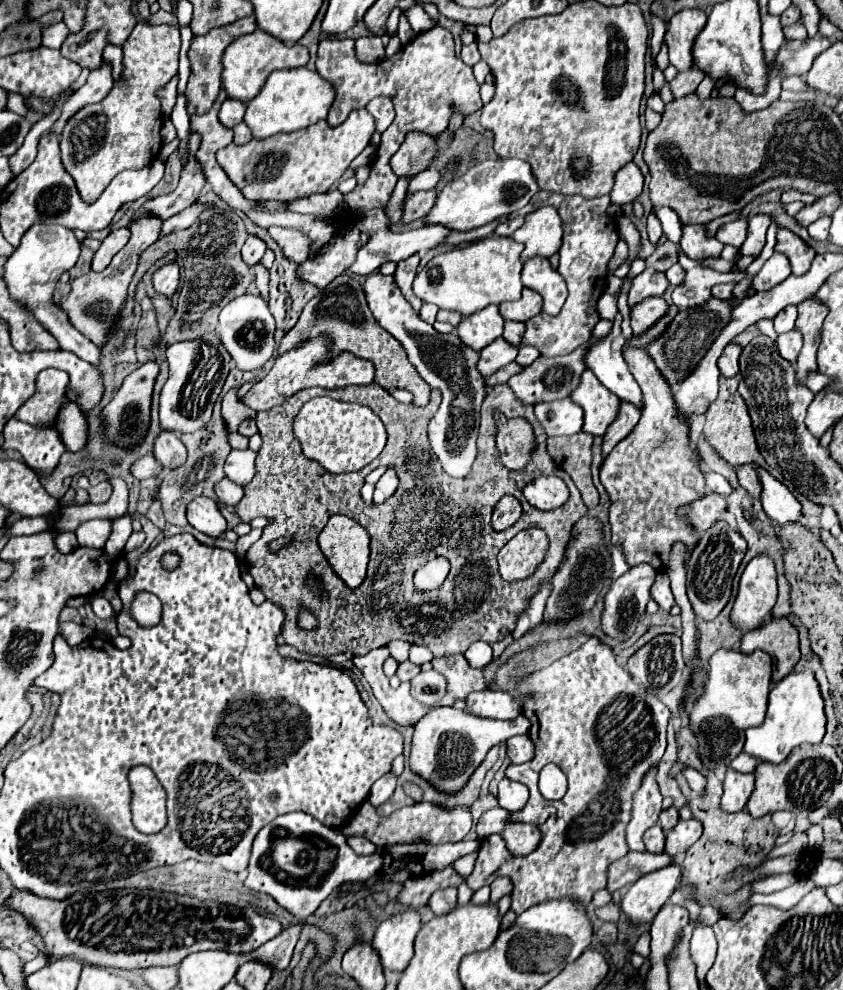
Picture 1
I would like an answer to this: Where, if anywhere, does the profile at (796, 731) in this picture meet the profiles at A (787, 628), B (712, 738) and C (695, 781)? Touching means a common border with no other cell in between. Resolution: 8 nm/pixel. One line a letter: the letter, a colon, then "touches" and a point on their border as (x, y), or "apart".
A: touches (784, 676)
B: touches (761, 721)
C: apart

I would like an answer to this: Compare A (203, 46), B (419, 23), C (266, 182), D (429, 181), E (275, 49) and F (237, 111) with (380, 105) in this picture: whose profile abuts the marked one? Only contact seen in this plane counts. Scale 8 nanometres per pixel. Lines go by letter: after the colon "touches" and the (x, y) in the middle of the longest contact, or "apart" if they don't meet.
A: apart
B: apart
C: touches (371, 116)
D: apart
E: apart
F: apart

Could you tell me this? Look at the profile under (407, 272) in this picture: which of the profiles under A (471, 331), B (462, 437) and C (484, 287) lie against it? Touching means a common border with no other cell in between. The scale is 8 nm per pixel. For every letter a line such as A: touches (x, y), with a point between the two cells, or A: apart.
A: apart
B: touches (403, 295)
C: touches (413, 291)

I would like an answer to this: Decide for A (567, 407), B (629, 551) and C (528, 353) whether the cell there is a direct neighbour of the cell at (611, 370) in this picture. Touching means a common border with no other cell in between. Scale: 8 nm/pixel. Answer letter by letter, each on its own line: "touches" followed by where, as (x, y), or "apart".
A: apart
B: touches (634, 379)
C: apart

